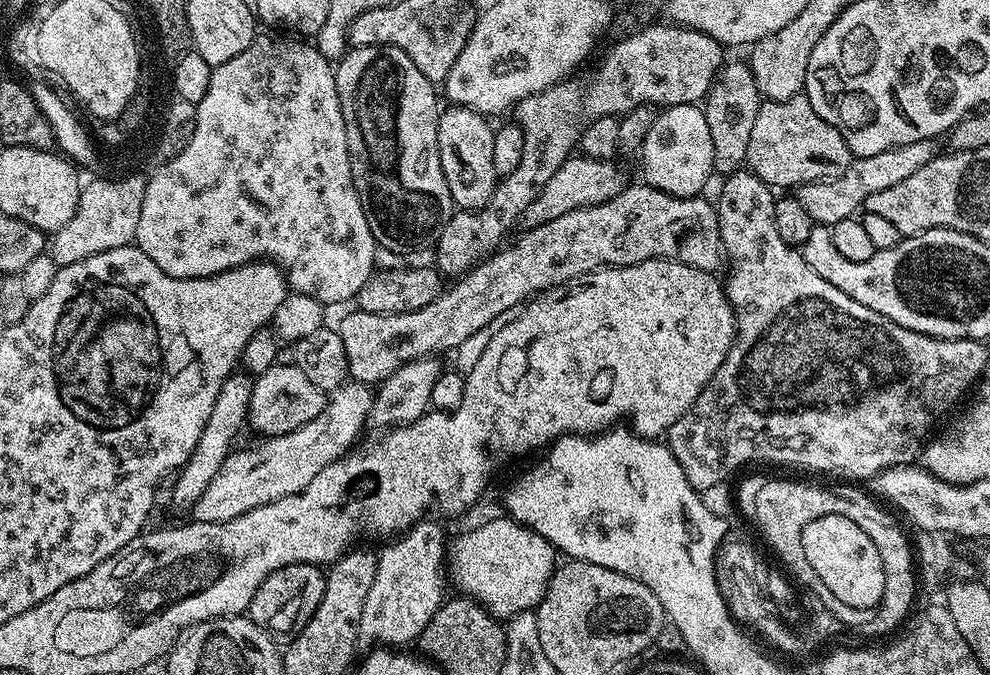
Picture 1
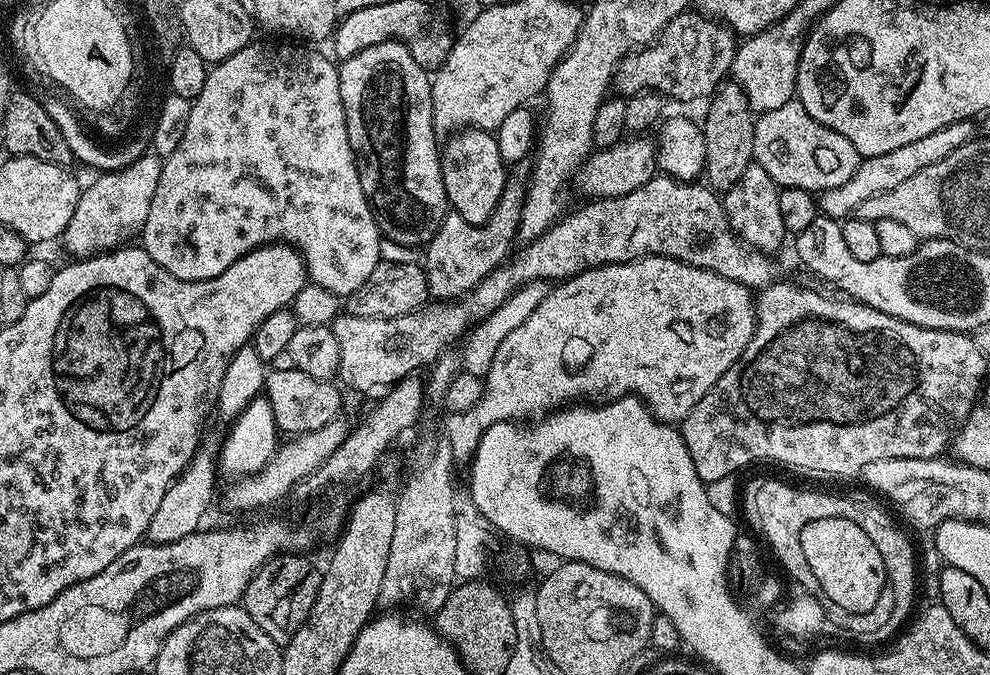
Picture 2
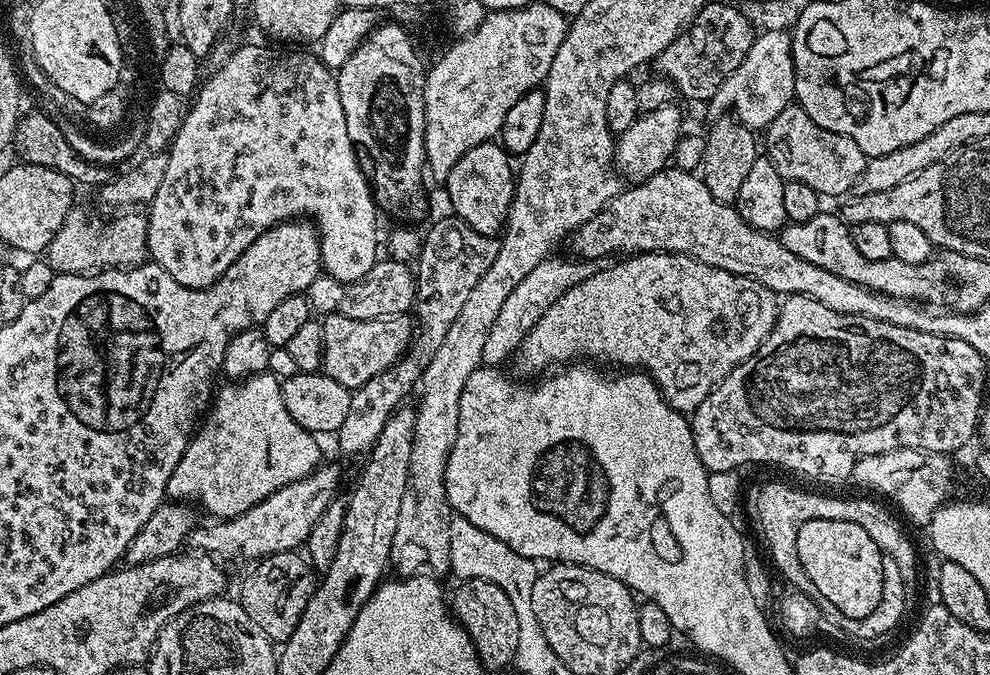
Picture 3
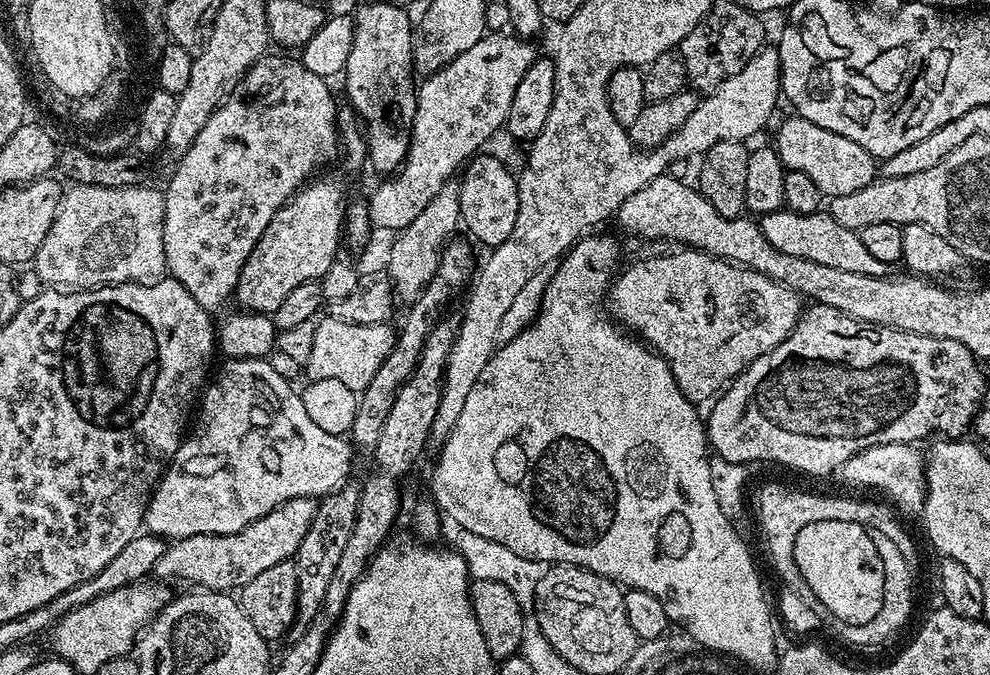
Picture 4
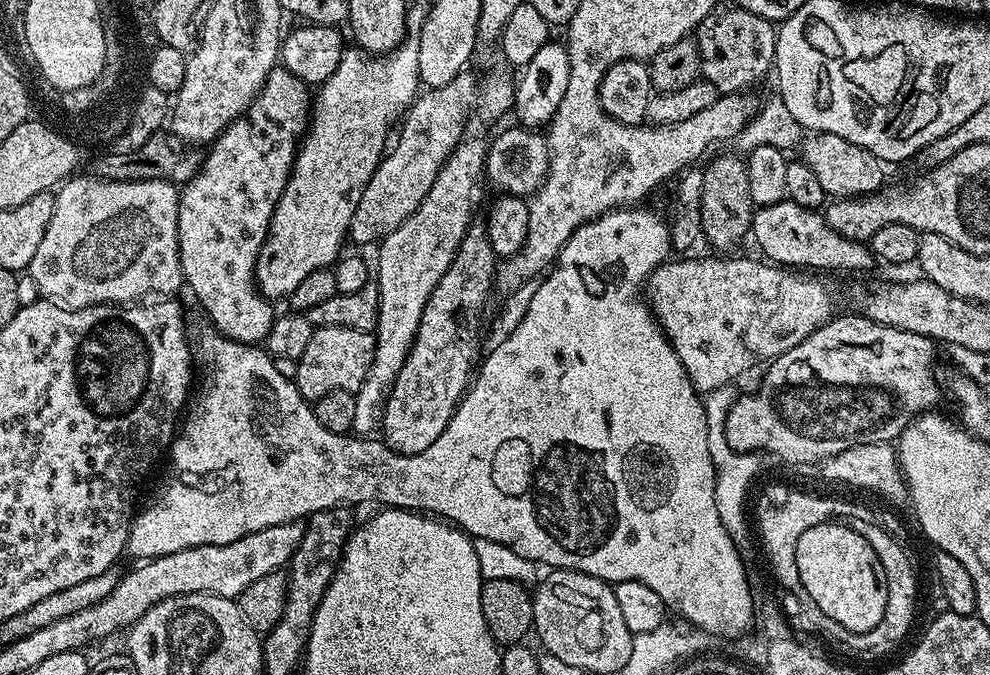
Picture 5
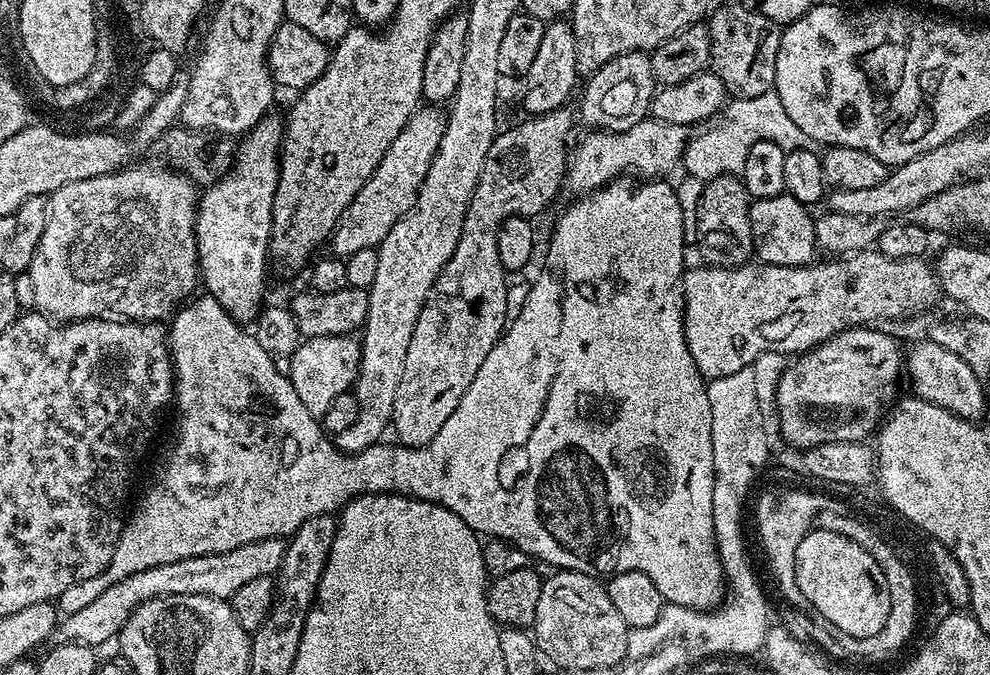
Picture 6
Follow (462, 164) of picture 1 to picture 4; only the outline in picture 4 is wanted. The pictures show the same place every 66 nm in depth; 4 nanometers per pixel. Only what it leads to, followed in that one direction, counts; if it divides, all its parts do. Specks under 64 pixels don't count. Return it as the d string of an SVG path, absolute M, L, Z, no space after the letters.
M484 155L473 156L463 169L464 177L463 172L459 177L460 218L463 227L468 227L467 235L477 245L485 244L485 249L491 250L502 246L502 242L510 238L514 222L518 222L518 186L514 172L511 172L498 157Z

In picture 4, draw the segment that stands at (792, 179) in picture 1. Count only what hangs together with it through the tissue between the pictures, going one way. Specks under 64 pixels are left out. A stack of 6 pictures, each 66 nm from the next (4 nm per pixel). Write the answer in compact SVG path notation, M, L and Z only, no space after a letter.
M795 114L789 115L789 120L784 121L776 134L774 147L778 158L789 172L800 170L814 181L818 190L824 192L825 197L831 198L838 194L854 194L854 190L862 190L862 186L870 186L878 176L877 157L871 156L858 142L850 142L850 138L842 138L842 134L834 134L834 130L826 130L814 122Z

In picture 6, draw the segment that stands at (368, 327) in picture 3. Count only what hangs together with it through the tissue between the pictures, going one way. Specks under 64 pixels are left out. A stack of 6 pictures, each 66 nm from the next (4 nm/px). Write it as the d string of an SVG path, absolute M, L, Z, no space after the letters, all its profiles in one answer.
M349 334L307 338L294 350L287 378L294 386L294 394L298 394L302 406L306 406L312 416L323 418L338 397L355 385L360 372L360 340L354 337Z

